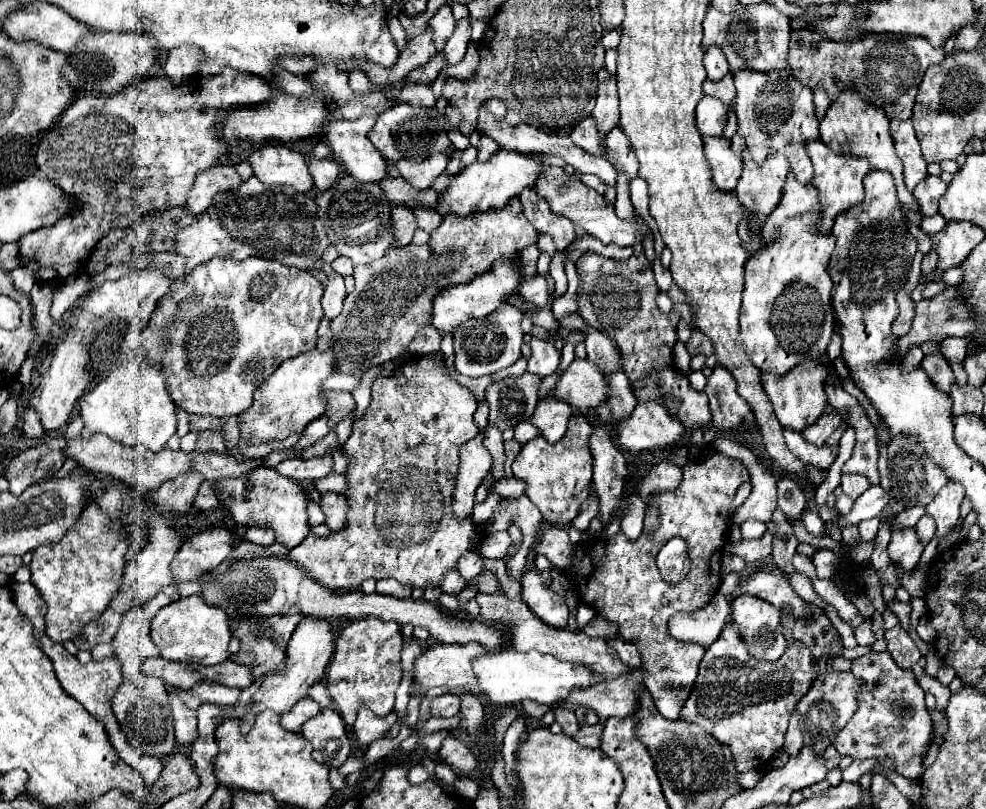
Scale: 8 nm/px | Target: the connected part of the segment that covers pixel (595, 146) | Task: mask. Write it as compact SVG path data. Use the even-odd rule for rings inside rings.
M591 118L579 122L579 124L573 128L571 140L575 142L575 146L583 148L585 152L607 158L607 150L605 150L603 146L599 146L599 134L595 134L595 124L593 124Z

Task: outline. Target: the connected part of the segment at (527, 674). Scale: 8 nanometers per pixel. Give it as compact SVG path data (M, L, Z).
M509 648L497 654L481 654L473 658L473 672L479 680L479 692L487 696L493 706L511 706L519 704L521 700L535 700L551 706L559 698L567 698L575 686L587 688L591 684L591 674L587 668L561 662L551 654L541 654L537 650L517 652Z

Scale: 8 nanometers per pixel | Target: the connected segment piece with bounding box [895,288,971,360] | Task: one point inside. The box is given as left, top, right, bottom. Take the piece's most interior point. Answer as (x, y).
(936, 319)

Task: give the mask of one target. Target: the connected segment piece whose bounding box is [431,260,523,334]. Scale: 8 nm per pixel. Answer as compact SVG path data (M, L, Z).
M515 260L515 262L497 262L491 272L477 276L469 284L457 284L457 286L441 290L433 298L431 326L435 326L443 334L451 334L459 324L471 320L471 318L485 318L485 316L489 316L501 304L505 304L507 296L515 294L517 284L521 282L521 278L523 278L523 274L521 274L519 260Z

